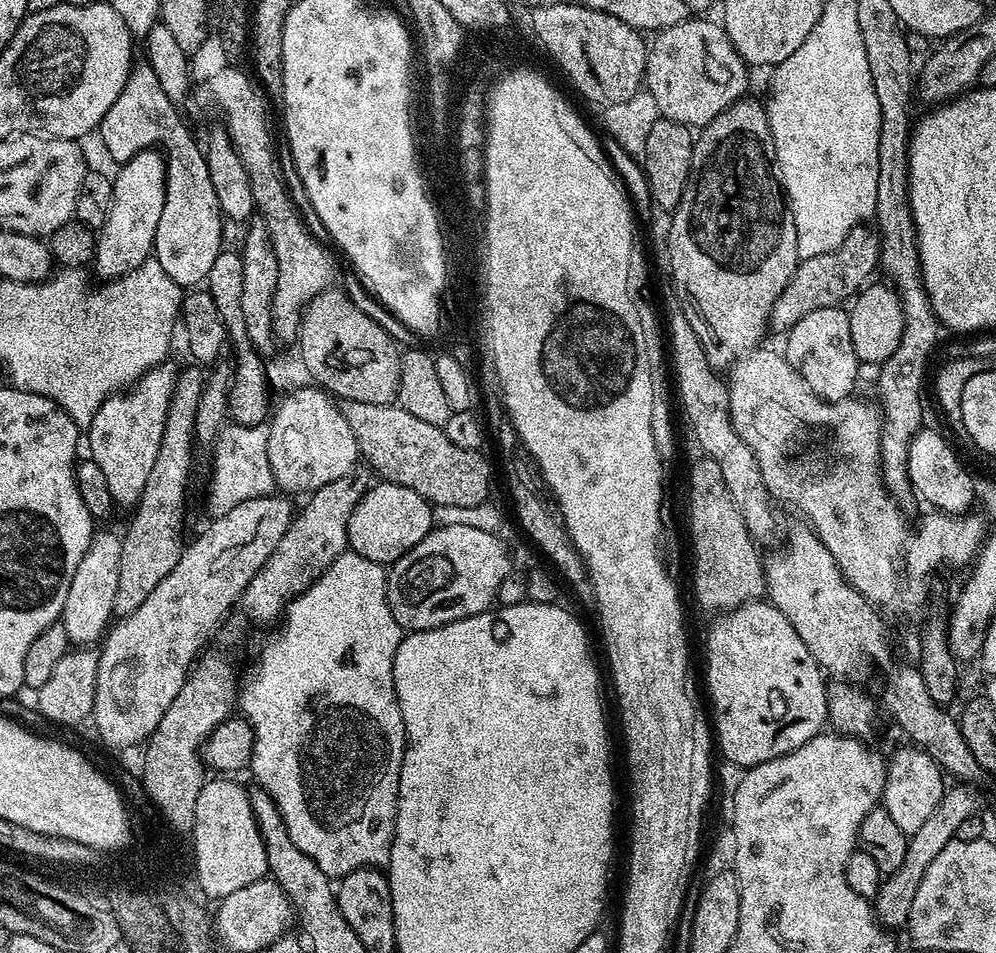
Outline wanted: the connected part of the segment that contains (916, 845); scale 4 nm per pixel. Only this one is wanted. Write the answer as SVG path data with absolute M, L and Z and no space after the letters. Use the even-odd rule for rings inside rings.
M952 786L944 793L944 797L934 806L930 818L918 830L914 830L908 837L906 858L898 870L887 873L880 881L880 889L874 901L874 911L877 920L889 930L903 929L908 922L910 905L914 902L914 894L918 890L918 882L922 882L922 874L926 874L926 866L934 862L938 850L956 839L958 826L966 822L966 818L977 815L976 807L980 804L980 796L972 786ZM956 787L956 788L952 788Z

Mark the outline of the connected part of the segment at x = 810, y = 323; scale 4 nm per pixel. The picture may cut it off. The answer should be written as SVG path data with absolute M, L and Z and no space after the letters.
M843 307L810 310L786 333L782 354L802 374L806 386L814 390L823 400L846 400L853 395L856 379L860 376L862 365L854 354L854 341L850 339L850 318Z

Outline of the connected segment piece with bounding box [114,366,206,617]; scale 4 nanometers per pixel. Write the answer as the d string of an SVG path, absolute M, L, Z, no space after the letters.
M191 366L179 373L174 386L174 394L170 398L170 406L166 414L166 430L162 434L162 446L158 448L158 462L154 462L153 469L142 489L140 501L134 505L131 513L132 521L128 529L122 532L122 562L118 562L118 594L114 594L114 613L117 617L129 616L147 596L178 566L180 555L184 553L184 511L188 508L188 479L192 476L192 444L196 435L196 415L198 414L198 398L202 398L202 390L206 379L205 373L199 367Z

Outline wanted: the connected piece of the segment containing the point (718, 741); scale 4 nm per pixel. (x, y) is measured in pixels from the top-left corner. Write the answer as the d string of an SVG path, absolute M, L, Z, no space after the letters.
M753 602L750 604L740 604L730 612L726 612L715 617L716 620L708 628L708 696L712 699L712 720L714 725L714 744L720 752L732 764L737 764L740 770L747 770L758 766L762 762L770 762L774 758L782 758L786 754L790 754L794 750L798 750L802 746L806 746L806 742L810 742L810 738L819 736L825 731L828 724L828 689L829 685L824 684L826 681L825 673L820 667L820 663L816 661L810 654L810 650L806 650L806 642L802 642L802 638L798 638L794 626L790 626L790 622L786 622L784 615L770 602Z

